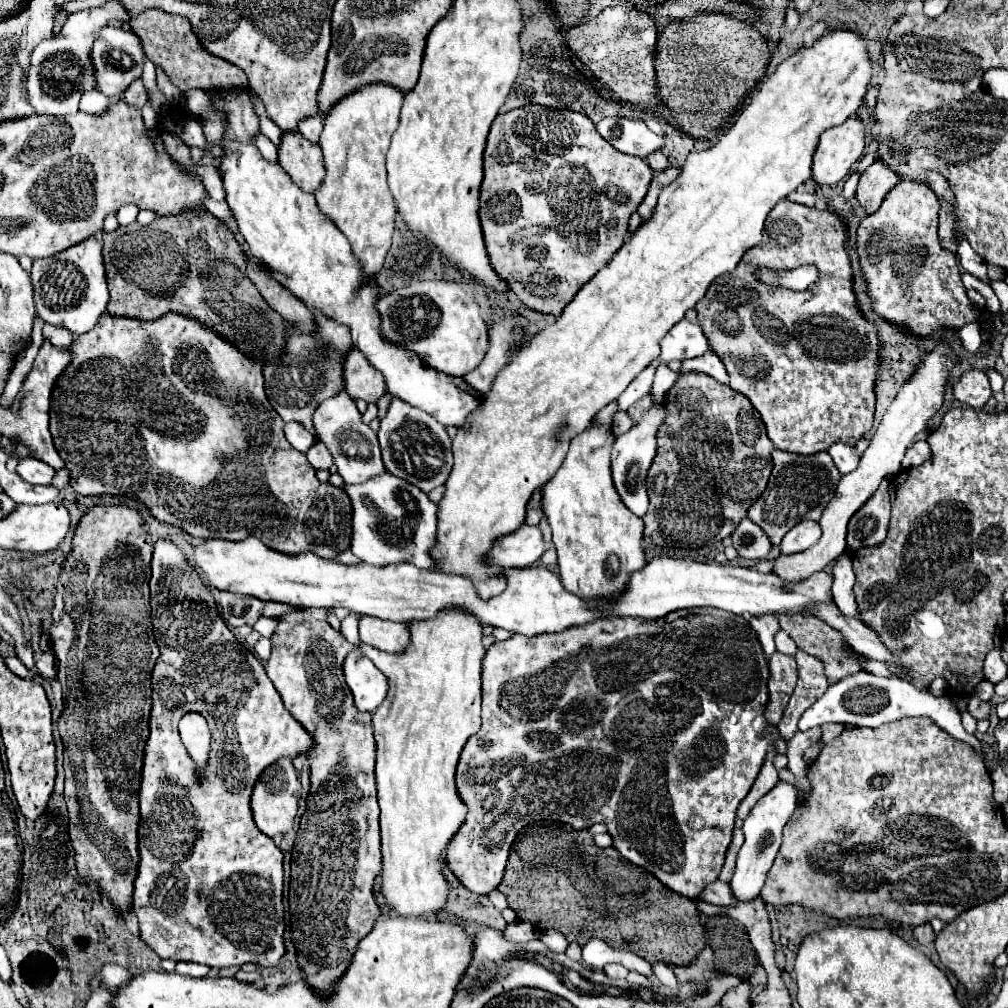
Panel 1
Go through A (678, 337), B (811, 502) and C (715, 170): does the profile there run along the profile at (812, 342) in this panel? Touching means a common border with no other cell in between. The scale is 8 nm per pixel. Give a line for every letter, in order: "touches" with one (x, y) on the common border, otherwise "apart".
A: touches (704, 335)
B: touches (799, 453)
C: touches (742, 254)

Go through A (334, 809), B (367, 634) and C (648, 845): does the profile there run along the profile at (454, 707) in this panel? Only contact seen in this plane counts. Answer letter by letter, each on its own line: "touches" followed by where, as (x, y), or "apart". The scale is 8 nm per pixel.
A: touches (376, 793)
B: touches (387, 651)
C: touches (459, 757)

